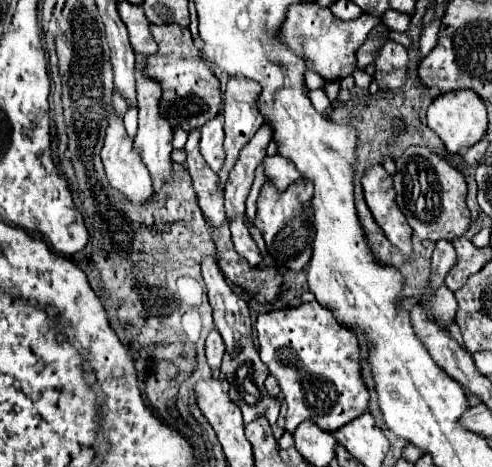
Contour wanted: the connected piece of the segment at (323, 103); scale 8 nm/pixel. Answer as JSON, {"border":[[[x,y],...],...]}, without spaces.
{"border":[[[323,89],[309,90],[309,98],[315,109],[321,114],[331,105]]]}

